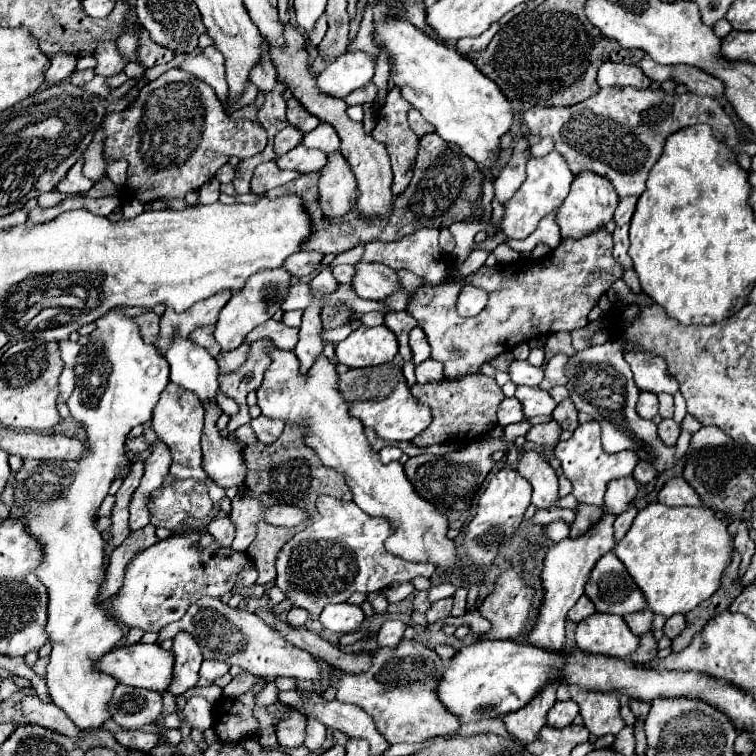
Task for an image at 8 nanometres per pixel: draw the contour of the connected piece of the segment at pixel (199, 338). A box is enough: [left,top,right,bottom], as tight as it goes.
[189,325,219,357]

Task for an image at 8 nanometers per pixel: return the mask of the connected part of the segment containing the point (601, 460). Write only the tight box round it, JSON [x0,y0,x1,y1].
[555,421,637,507]

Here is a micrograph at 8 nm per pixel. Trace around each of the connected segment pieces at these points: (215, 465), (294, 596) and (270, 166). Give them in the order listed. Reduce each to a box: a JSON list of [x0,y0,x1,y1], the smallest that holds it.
[[203,403,245,487],[275,495,433,617],[251,161,299,195]]

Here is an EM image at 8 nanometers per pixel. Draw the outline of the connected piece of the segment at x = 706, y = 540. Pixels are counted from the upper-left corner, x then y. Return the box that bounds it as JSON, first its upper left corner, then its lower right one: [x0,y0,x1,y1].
[613,503,733,617]

